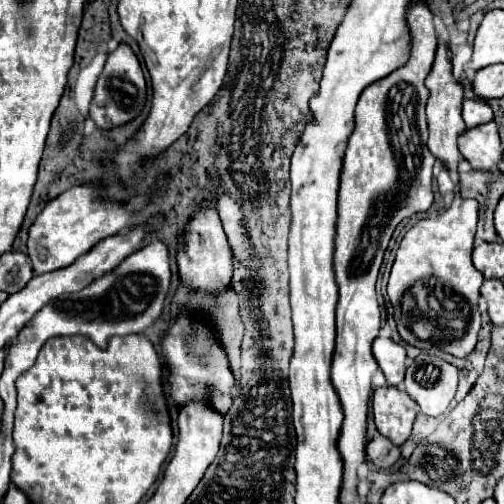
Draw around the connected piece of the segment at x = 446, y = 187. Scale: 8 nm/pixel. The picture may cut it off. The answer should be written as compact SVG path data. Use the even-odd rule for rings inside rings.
M442 168L442 172L436 176L436 180L438 180L438 190L442 196L448 196L454 192L454 186L452 186L452 180L450 180L446 168Z

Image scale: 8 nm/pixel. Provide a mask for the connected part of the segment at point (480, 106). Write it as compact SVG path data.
M464 100L462 116L468 128L476 128L492 120L492 108L484 100Z

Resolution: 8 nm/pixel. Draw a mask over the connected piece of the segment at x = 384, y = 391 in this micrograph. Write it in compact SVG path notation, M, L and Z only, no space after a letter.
M384 386L372 394L372 412L378 432L386 436L394 446L402 446L416 418L416 402L400 388Z

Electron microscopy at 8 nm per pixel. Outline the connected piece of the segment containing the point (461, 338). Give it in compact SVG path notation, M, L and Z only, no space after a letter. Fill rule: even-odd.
M456 194L452 206L444 210L442 216L424 218L416 222L404 234L400 242L386 292L394 306L394 320L396 320L400 336L408 344L420 350L438 346L456 358L466 358L476 348L478 332L480 332L478 296L480 296L480 286L484 280L482 274L472 266L472 246L474 246L476 222L478 222L478 202L474 198L462 198L460 194Z

